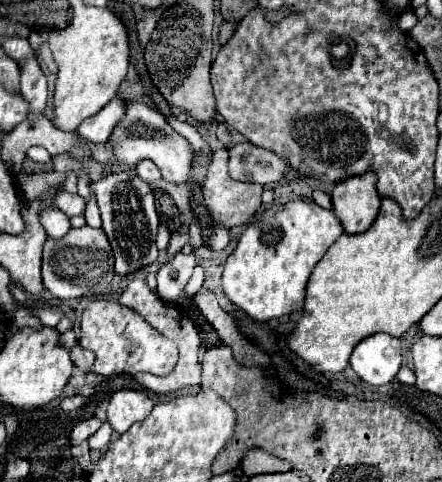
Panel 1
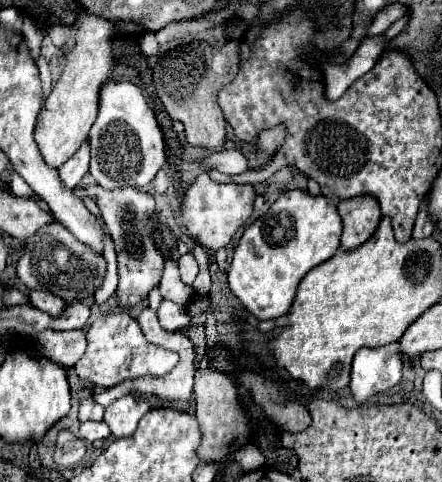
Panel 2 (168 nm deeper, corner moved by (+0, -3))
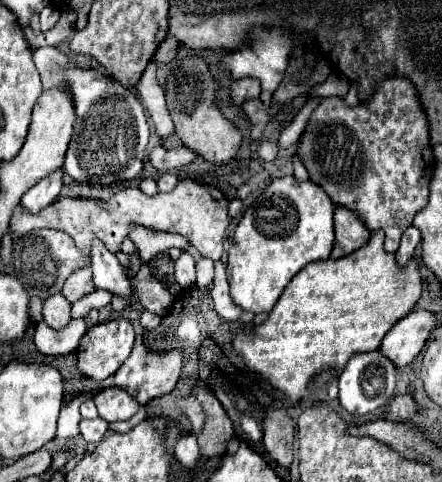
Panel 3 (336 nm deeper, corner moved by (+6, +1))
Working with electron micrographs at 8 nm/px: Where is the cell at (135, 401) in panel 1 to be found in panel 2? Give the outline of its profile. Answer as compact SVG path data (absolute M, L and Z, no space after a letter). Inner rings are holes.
M127 394L105 408L103 420L107 422L107 426L111 428L111 434L115 438L123 438L123 436L131 436L137 430L139 420L149 410L151 410L151 404L147 398Z

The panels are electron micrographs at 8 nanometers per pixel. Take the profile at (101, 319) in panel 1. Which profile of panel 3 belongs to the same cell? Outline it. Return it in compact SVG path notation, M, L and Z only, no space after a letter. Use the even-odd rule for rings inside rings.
M117 318L117 320L107 320L103 324L91 326L85 336L81 338L81 344L77 348L77 368L91 380L103 382L109 376L113 376L121 364L129 358L131 350L133 350L133 342L135 342L135 332L133 332L133 324L125 318Z

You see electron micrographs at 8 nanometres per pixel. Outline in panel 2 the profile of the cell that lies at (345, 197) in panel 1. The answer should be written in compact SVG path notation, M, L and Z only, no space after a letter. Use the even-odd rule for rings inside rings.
M369 194L341 200L337 204L337 212L343 220L343 236L341 236L343 250L353 250L363 242L367 242L381 222L379 202Z

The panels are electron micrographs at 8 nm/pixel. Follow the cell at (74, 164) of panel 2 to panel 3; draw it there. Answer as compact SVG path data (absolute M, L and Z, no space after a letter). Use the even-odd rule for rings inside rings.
M55 170L49 178L45 178L45 182L39 182L37 186L33 186L23 198L21 198L21 208L29 214L39 212L41 208L49 206L49 202L53 202L59 196L59 190L63 186L61 182L63 170Z

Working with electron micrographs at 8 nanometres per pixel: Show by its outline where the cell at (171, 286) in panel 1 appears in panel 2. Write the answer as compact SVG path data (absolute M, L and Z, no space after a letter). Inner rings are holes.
M183 254L179 258L179 272L181 272L181 280L191 286L197 272L199 272L199 266L197 266L197 262L195 262L195 258L191 254Z

